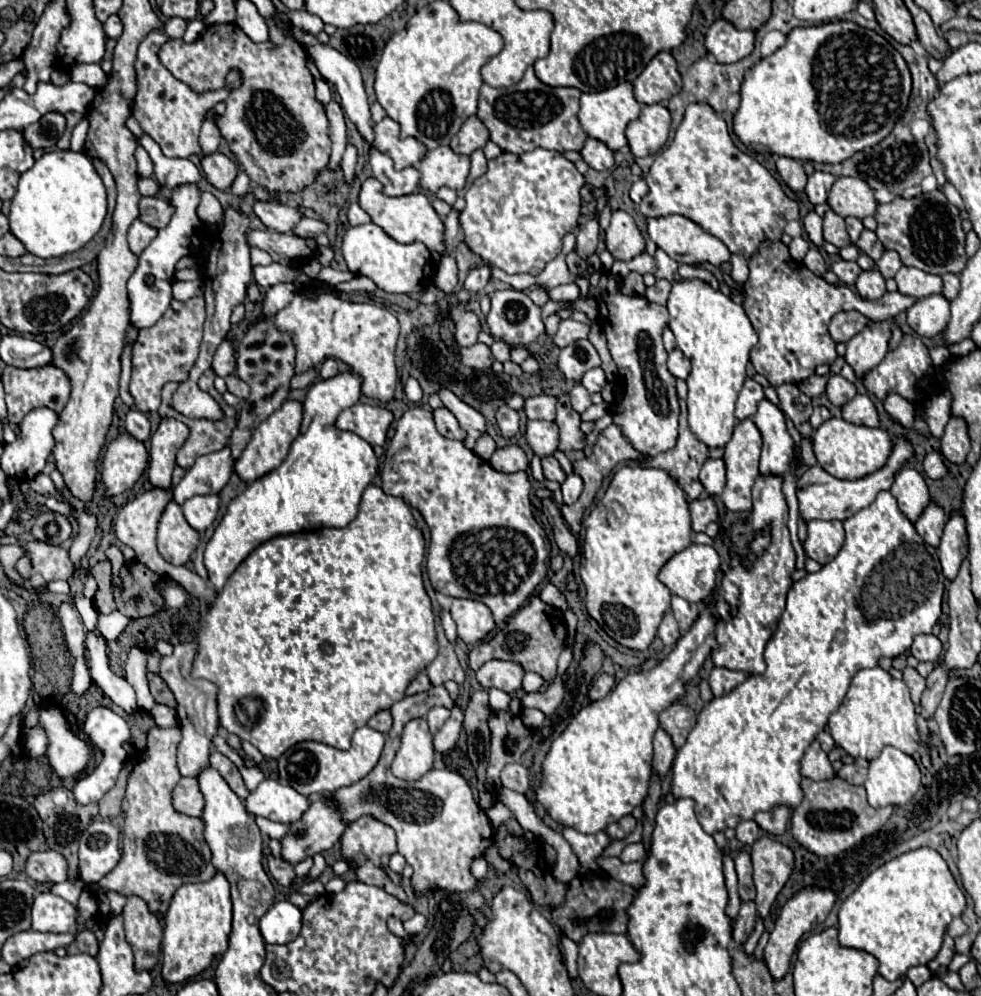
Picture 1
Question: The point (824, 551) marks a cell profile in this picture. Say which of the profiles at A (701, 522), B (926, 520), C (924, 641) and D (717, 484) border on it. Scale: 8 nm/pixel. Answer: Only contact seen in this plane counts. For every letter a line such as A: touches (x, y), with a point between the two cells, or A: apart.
A: apart
B: apart
C: apart
D: apart

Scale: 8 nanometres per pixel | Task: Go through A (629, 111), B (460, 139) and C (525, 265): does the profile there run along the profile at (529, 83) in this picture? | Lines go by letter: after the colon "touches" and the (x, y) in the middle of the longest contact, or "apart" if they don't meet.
A: touches (578, 117)
B: touches (484, 125)
C: touches (532, 150)

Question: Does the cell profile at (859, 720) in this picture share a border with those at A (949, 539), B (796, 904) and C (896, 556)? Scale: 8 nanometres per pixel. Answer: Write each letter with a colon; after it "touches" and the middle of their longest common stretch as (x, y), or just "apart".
A: apart
B: apart
C: touches (847, 689)

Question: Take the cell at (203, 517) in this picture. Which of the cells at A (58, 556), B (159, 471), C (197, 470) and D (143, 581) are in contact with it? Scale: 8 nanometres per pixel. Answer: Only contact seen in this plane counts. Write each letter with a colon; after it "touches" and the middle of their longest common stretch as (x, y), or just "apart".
A: apart
B: apart
C: touches (197, 495)
D: apart

